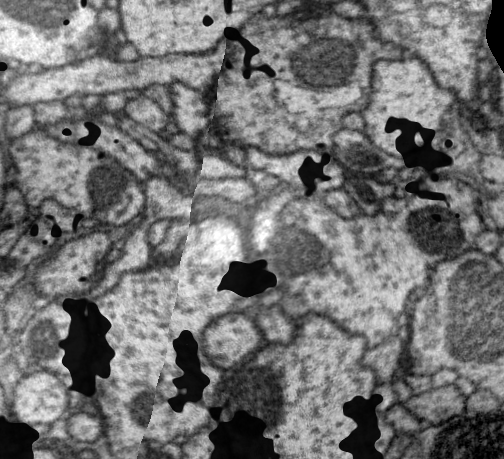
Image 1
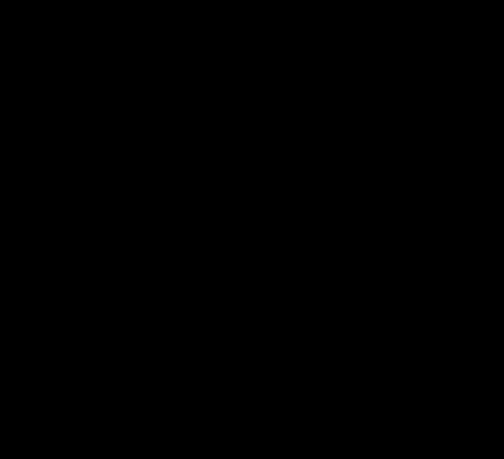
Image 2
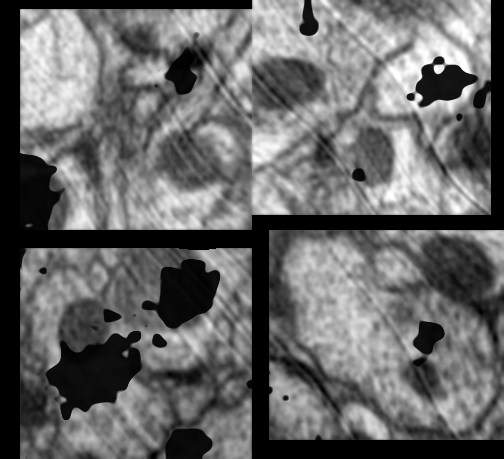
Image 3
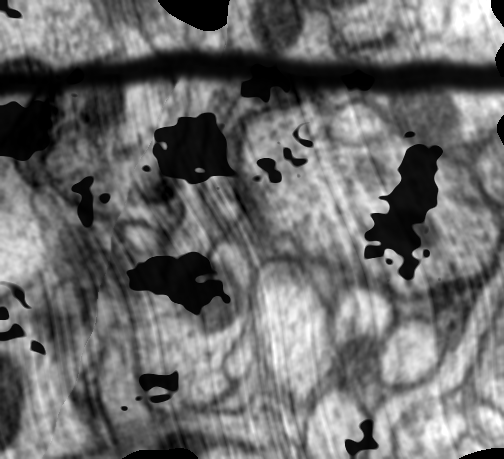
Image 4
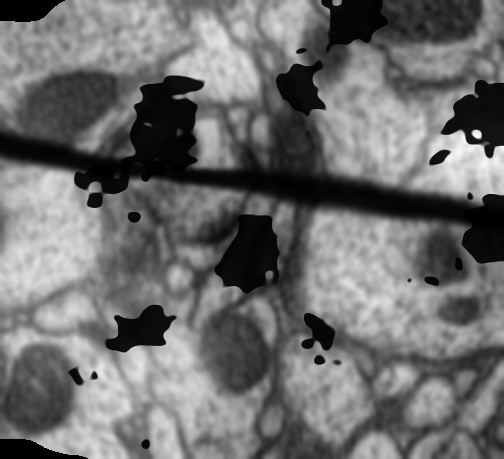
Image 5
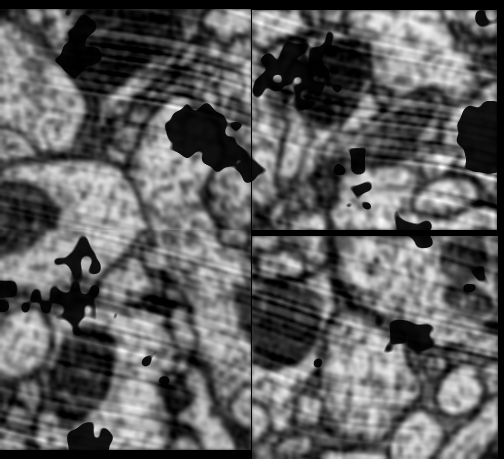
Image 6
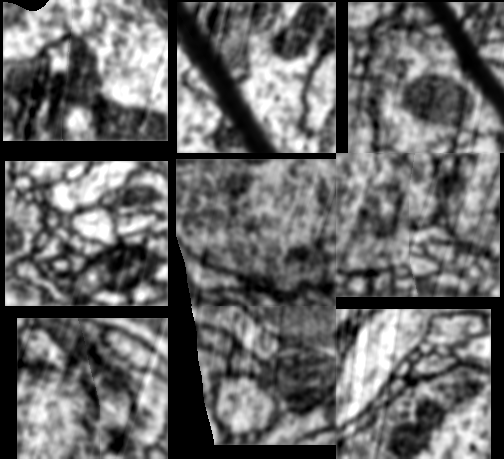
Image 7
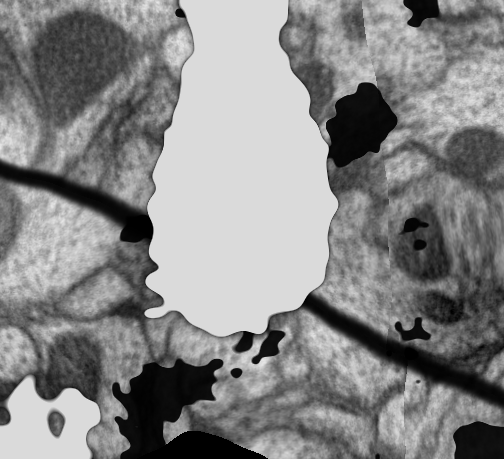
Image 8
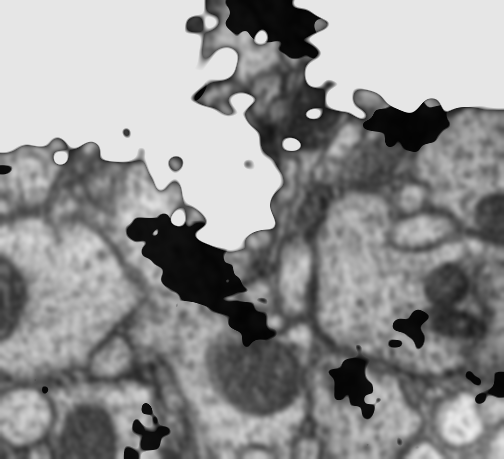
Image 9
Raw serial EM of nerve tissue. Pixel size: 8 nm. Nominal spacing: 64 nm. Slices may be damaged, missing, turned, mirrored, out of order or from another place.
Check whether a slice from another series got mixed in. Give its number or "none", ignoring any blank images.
7

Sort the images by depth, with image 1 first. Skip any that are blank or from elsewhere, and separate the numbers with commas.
1, 3, 4, 5, 8, 6, 9

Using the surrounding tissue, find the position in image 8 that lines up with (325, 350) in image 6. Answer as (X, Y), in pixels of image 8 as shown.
(297, 323)

